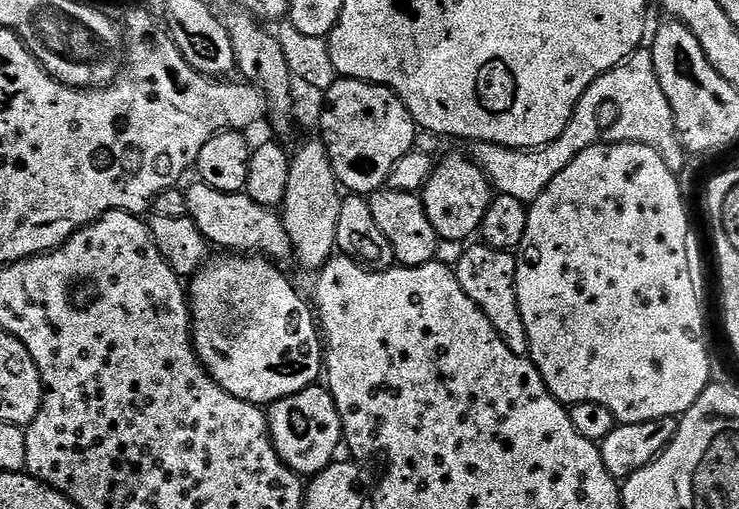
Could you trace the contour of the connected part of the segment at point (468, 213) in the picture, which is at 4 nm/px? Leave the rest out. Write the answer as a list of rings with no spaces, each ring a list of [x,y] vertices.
[[[467,155],[448,156],[437,163],[428,185],[424,187],[422,199],[430,226],[434,226],[441,241],[464,240],[479,233],[480,223],[492,207],[494,189],[484,171]]]

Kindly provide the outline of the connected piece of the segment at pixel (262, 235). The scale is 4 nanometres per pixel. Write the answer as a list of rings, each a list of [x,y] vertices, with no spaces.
[[[203,182],[195,183],[186,188],[187,216],[195,222],[209,245],[216,247],[217,244],[220,250],[232,254],[259,254],[276,262],[293,255],[292,243],[279,211],[258,206],[258,202],[244,192],[223,192]]]

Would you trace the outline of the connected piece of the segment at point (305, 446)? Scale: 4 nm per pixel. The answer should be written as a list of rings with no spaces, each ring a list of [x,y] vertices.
[[[315,383],[306,390],[298,390],[298,394],[271,404],[266,415],[278,458],[282,458],[287,468],[297,472],[301,478],[318,475],[337,459],[336,451],[342,448],[344,427],[338,406],[327,387]]]

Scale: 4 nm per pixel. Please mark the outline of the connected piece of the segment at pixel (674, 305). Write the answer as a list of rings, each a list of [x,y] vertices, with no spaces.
[[[597,142],[538,198],[533,200],[528,208],[526,230],[520,235],[516,258],[516,293],[518,294],[518,310],[522,314],[522,322],[526,322],[528,335],[528,356],[533,366],[542,374],[550,394],[565,406],[578,402],[598,402],[598,406],[606,406],[610,414],[621,424],[634,422],[654,422],[654,418],[677,418],[684,415],[694,402],[708,389],[712,376],[712,356],[708,353],[708,340],[704,337],[704,264],[700,261],[700,244],[692,233],[692,224],[688,221],[688,208],[684,205],[684,192],[680,189],[677,173],[662,162],[662,154],[645,144]]]

